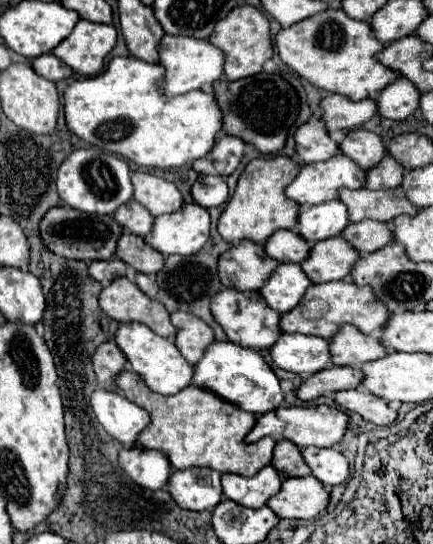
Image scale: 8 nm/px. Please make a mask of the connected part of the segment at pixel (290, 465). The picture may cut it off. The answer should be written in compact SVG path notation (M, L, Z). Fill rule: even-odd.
M278 440L274 446L274 456L272 456L272 466L280 476L306 476L310 474L310 468L302 462L300 448L294 446L292 442Z

